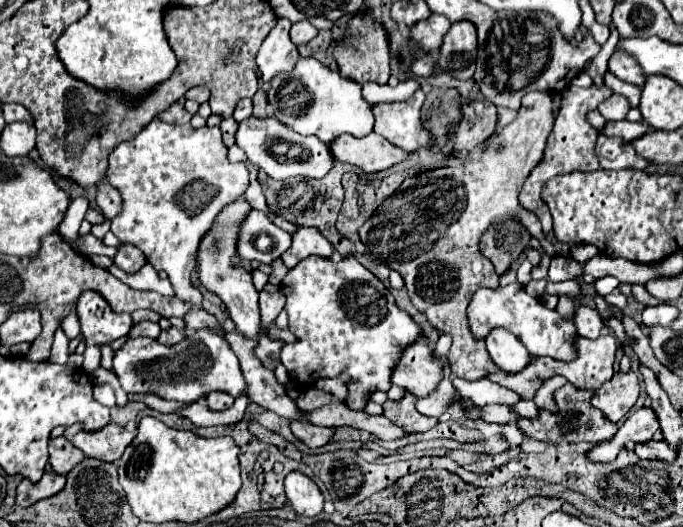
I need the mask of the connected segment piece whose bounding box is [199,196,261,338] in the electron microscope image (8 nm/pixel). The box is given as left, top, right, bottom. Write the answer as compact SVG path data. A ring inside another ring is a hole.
M241 196L237 198L237 202L231 202L229 206L225 206L221 214L217 214L213 226L201 238L201 244L199 244L199 282L201 286L205 286L209 292L217 294L223 300L223 304L227 306L227 312L231 314L231 320L235 322L241 334L245 334L247 338L259 338L259 328L261 328L259 292L253 286L251 272L245 270L237 258L237 226L241 226L249 210L251 210L251 204Z

